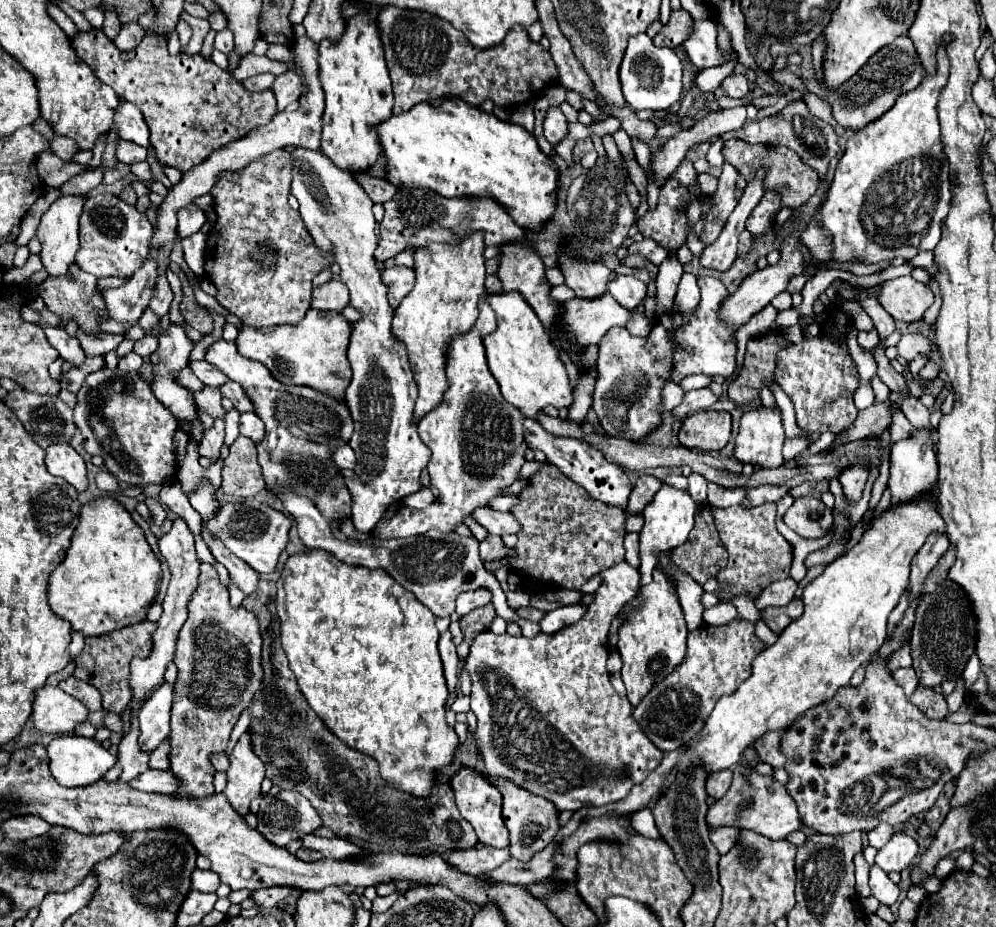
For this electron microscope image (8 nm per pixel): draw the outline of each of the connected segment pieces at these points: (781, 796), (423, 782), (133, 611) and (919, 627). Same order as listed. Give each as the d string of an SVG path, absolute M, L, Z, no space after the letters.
M740 765L734 769L734 779L730 791L718 799L706 815L710 827L728 825L728 827L746 827L768 839L786 839L790 833L802 829L802 819L798 819L798 807L794 807L794 799L786 787L774 781L768 775L760 775L756 769L748 769L750 765Z
M306 549L302 553L288 557L282 577L278 579L276 609L278 609L278 617L280 617L282 647L284 647L284 653L288 655L290 669L296 675L300 691L304 693L308 705L316 711L316 715L324 721L324 725L342 743L346 743L348 747L358 749L370 757L376 757L380 763L380 773L390 785L402 789L402 791L410 791L410 795L426 797L430 793L430 785L432 785L436 771L452 761L454 749L458 747L458 735L454 733L454 729L448 727L448 723L444 719L448 689L446 689L446 679L444 679L444 671L442 671L442 661L438 659L438 637L440 635L434 625L434 621L436 621L434 613L426 605L418 603L418 599L414 599L414 595L410 595L402 585L398 585L394 579L390 579L390 575L386 575L386 571L354 567L354 565L350 567L322 549Z
M98 497L82 507L80 523L72 533L66 557L50 573L48 603L58 617L72 623L72 629L82 631L86 637L104 635L114 629L122 629L126 625L136 625L144 621L148 607L154 603L160 579L162 579L160 561L152 553L144 531L136 525L126 507L112 497Z
M946 579L944 583L938 585L938 589L930 595L924 595L922 601L918 603L916 611L916 621L912 627L912 659L914 659L914 669L918 673L920 685L926 687L936 687L946 679L958 679L970 659L970 655L976 651L978 643L978 623L974 619L974 607L952 579Z

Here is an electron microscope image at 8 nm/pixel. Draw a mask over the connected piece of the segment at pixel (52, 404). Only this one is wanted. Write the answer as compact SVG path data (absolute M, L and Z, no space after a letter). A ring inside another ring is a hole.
M10 391L4 403L16 413L16 417L32 433L34 441L42 447L50 443L70 441L76 431L72 409L56 395Z

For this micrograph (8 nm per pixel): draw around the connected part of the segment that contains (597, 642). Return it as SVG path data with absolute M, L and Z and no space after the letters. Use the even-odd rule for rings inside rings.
M622 561L602 571L600 577L602 583L594 593L594 601L578 623L566 625L552 635L538 633L532 639L482 631L474 637L464 661L472 677L470 709L478 717L474 739L486 773L492 779L510 779L518 783L518 787L552 801L560 811L602 807L624 799L634 785L640 785L660 765L664 757L632 719L630 701L614 691L606 669L610 623L622 605L636 597L640 575L634 567Z

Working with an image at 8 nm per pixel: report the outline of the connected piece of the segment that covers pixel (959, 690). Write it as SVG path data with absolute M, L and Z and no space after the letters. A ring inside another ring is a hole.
M962 677L956 681L956 689L950 693L950 697L946 697L946 701L948 701L948 711L950 713L954 713L954 711L958 711L958 707L964 703L964 699L966 699L966 687L964 687L964 681L962 681Z

